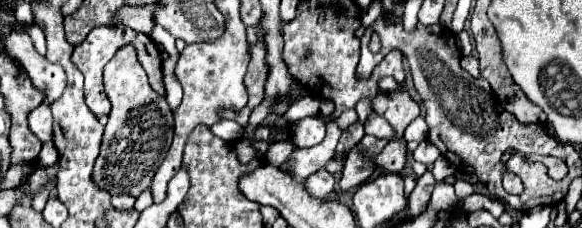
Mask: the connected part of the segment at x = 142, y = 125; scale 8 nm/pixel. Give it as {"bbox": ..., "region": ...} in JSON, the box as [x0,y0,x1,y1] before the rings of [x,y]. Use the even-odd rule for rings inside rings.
{"bbox":[94,47,174,197],"region":[[[122,47],[104,69],[104,89],[112,103],[102,151],[94,165],[94,181],[110,195],[128,193],[138,197],[150,187],[154,169],[166,157],[172,145],[174,117],[162,95],[152,91],[144,69],[138,65],[134,47]]]}

